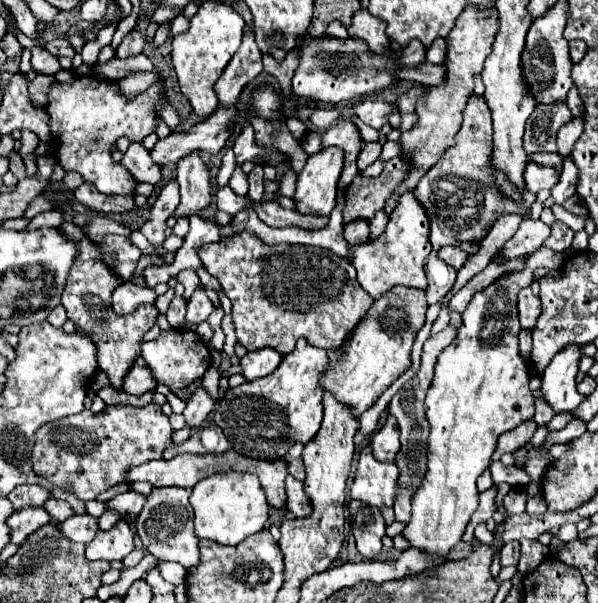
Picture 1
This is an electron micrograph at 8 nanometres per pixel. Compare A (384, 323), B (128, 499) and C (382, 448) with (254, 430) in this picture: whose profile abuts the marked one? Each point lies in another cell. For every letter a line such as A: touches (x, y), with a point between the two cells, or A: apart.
A: touches (323, 372)
B: apart
C: apart

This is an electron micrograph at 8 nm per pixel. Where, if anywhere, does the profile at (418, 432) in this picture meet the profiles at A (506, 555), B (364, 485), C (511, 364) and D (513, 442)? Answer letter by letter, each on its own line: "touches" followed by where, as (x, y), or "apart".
A: apart
B: touches (398, 473)
C: touches (424, 409)
D: apart

